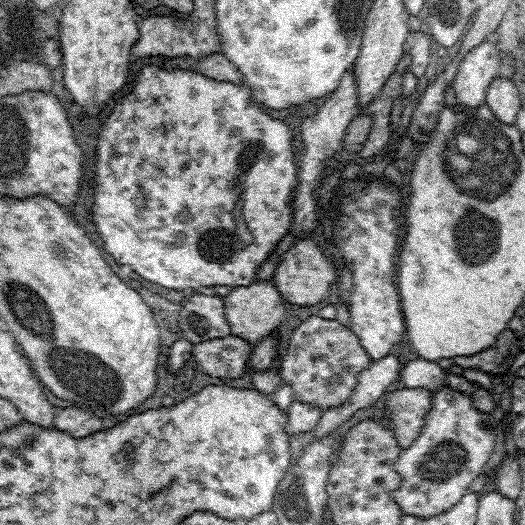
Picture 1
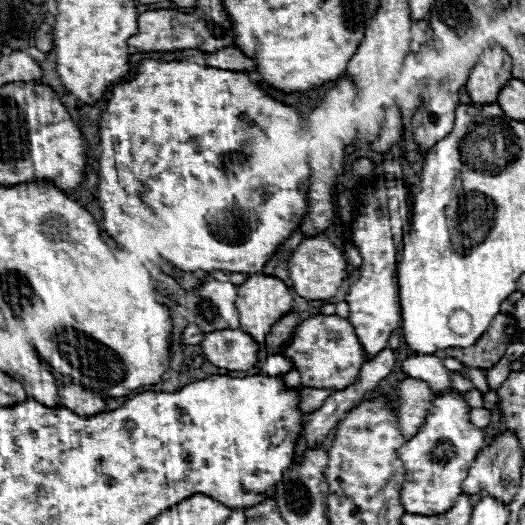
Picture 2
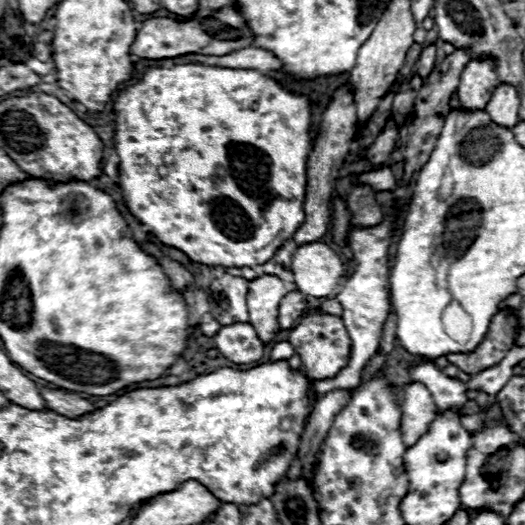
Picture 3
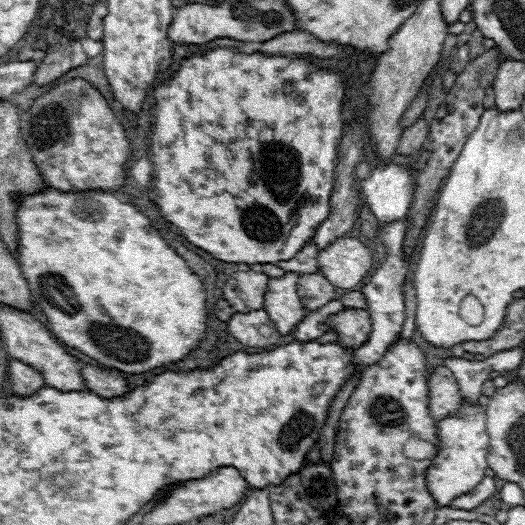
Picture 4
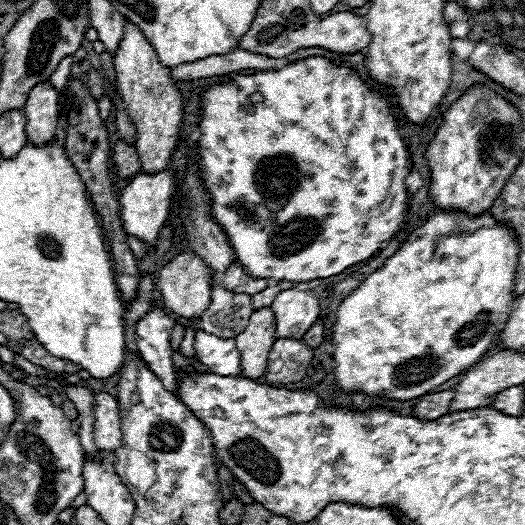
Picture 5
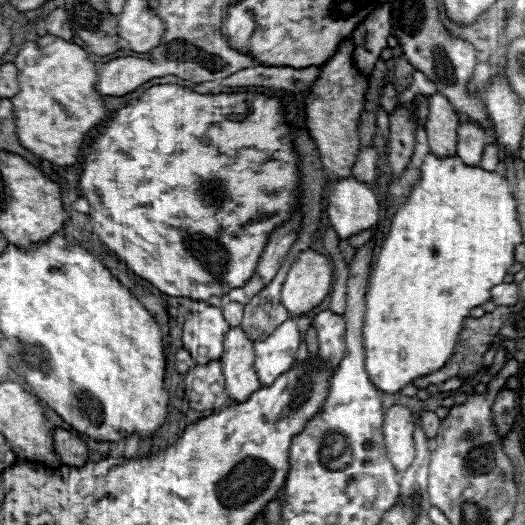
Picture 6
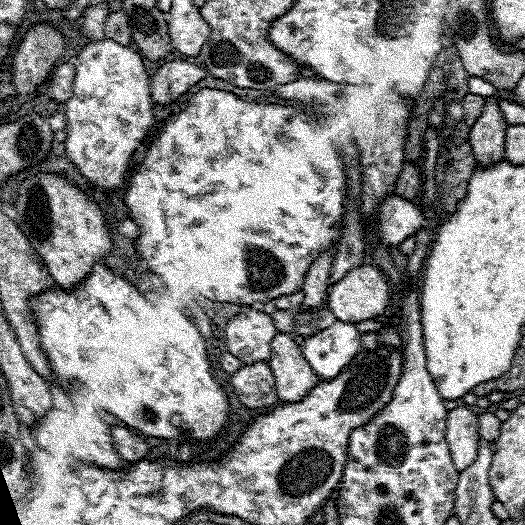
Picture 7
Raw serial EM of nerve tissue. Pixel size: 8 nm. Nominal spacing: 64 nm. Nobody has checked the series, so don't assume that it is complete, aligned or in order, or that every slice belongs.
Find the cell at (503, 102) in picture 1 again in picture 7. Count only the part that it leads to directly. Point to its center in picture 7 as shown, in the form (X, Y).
(519, 140)

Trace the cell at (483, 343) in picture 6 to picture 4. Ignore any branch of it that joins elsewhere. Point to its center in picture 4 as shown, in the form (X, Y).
(523, 312)

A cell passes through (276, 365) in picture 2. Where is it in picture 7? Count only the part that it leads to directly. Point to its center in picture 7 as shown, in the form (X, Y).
(330, 352)

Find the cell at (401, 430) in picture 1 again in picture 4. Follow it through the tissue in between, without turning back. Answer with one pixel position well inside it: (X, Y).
(444, 391)

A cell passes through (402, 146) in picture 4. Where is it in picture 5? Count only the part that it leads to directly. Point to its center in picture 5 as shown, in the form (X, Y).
(127, 164)

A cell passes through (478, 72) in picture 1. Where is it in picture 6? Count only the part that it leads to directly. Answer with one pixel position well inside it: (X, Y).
(441, 130)

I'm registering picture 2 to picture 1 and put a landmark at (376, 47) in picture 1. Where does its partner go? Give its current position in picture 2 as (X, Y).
(379, 36)

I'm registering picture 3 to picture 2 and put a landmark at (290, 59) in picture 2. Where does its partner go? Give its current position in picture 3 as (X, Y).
(299, 54)

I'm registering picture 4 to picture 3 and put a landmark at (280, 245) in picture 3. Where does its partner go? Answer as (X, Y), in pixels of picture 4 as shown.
(304, 241)

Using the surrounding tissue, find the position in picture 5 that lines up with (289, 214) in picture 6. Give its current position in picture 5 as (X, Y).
(201, 210)

